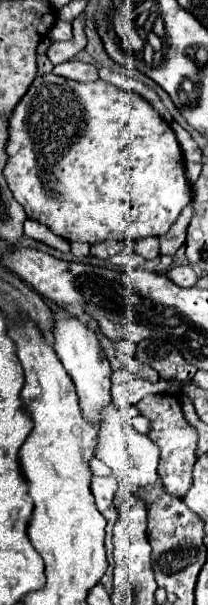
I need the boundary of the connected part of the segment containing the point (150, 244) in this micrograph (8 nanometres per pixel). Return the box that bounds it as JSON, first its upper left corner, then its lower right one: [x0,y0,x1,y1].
[130,238,160,260]

